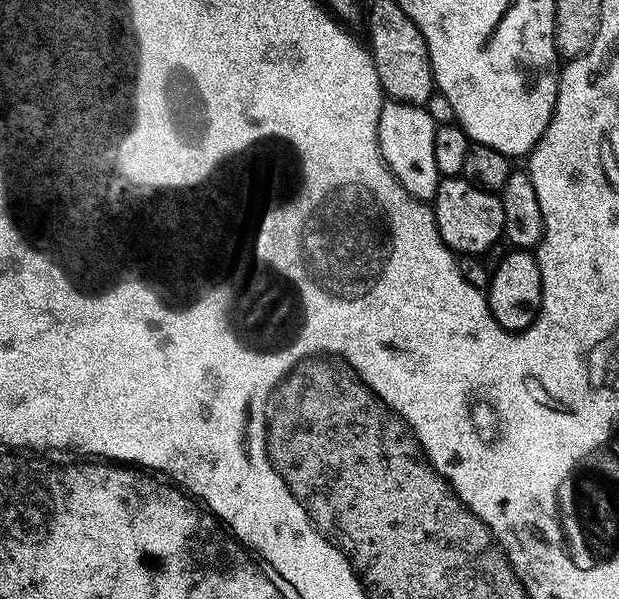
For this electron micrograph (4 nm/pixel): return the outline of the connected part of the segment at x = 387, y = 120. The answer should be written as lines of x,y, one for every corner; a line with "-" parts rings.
388,100
380,107
378,144
384,162
411,198
426,203
431,203
438,192
441,179
438,164
434,161
434,132
437,125
424,106
411,106
405,102

